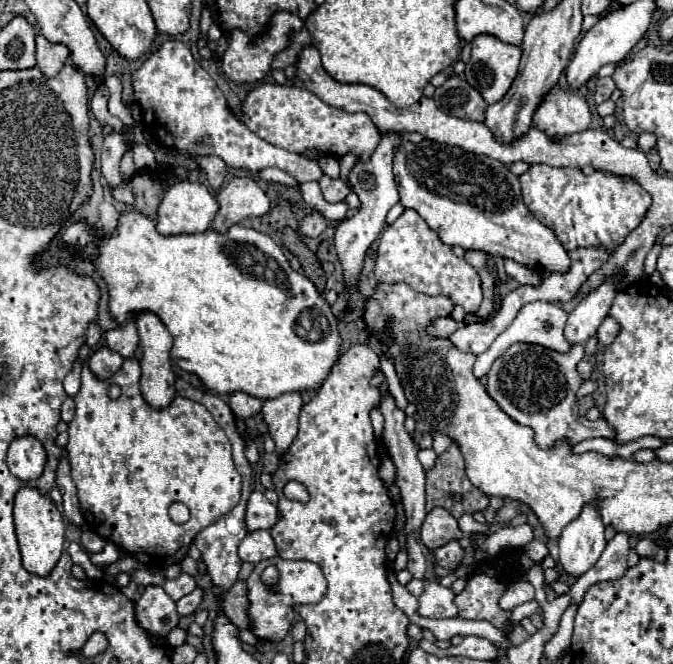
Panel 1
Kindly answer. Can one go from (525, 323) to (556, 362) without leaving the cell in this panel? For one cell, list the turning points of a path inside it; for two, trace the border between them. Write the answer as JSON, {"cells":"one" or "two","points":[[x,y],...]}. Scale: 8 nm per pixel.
{"cells":"two","points":[[486,379],[491,365],[515,343],[542,345],[547,349],[564,354],[569,353],[574,344]]}

